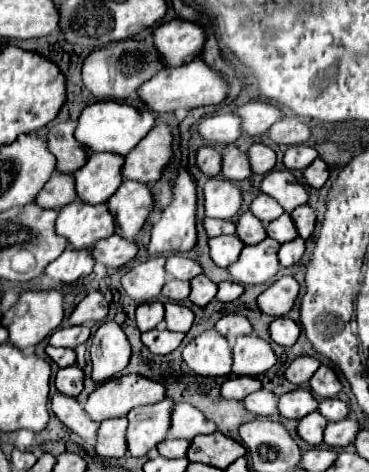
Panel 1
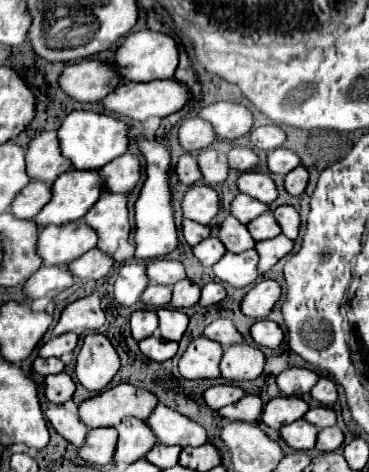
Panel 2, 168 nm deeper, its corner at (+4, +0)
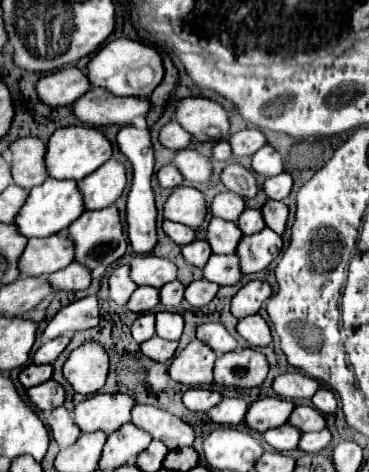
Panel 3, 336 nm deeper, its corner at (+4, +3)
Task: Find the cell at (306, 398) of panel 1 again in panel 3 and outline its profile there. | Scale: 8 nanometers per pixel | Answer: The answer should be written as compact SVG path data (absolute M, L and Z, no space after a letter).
M265 397L265 399L255 401L249 407L249 411L245 415L245 423L247 423L249 429L255 429L255 431L263 433L267 429L283 425L293 409L295 409L295 405L291 401Z

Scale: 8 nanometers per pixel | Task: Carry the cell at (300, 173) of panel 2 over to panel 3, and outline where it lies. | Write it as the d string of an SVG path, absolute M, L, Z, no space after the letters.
M281 173L281 175L275 175L275 177L265 179L265 183L263 183L263 191L265 191L265 195L267 195L269 199L283 201L283 199L289 195L291 185L293 185L291 175Z

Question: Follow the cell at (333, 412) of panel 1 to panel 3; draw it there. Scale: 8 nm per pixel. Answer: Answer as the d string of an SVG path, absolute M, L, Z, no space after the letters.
M297 405L295 411L289 415L287 423L293 423L293 427L299 427L301 433L325 429L325 417L309 405Z

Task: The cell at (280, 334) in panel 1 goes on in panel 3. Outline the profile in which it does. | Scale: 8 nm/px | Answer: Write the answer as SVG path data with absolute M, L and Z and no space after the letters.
M249 315L237 323L237 333L251 345L251 347L265 347L271 343L269 325L261 315Z

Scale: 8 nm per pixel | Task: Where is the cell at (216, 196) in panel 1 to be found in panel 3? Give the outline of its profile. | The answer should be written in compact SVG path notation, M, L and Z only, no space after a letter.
M175 187L163 205L163 215L169 221L197 229L207 215L205 197L193 187Z

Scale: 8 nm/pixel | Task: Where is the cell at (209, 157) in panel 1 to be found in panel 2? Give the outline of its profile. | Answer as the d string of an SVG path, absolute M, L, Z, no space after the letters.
M183 154L175 166L179 180L185 184L197 184L203 180L203 174L199 174L199 166L197 166L195 158L197 156L193 156L193 154Z

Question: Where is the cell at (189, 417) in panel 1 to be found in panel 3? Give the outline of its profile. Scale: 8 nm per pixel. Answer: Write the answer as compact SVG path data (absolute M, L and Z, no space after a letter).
M135 405L131 409L131 421L153 439L163 441L169 451L191 447L195 441L195 431L191 425L153 405Z

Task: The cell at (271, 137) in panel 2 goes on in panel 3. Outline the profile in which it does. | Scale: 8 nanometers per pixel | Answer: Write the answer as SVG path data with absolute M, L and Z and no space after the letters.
M243 129L229 137L229 145L235 157L253 155L257 149L265 145L265 135L259 129Z

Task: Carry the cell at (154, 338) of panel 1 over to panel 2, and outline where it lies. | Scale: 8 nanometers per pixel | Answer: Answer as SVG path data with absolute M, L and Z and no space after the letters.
M149 336L149 338L143 338L139 342L139 348L141 352L155 360L155 362L163 362L163 360L169 360L175 356L177 352L177 342L171 342L171 340L165 340L161 336Z

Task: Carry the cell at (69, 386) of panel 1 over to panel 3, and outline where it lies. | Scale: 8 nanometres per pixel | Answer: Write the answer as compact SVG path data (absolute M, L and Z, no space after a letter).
M49 379L47 383L41 383L41 385L37 385L37 387L27 389L27 397L29 397L29 401L31 401L37 409L41 409L41 411L51 411L51 409L63 405L63 401L65 401L65 391L63 391L63 387L61 387L59 383L55 383L53 379Z

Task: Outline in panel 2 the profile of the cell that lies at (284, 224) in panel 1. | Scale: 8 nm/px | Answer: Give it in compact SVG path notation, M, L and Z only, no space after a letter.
M271 212L261 214L259 218L251 220L251 222L247 224L247 228L249 228L251 236L253 236L257 242L261 242L261 240L269 240L269 238L275 238L275 236L279 236L279 232L281 232L281 230L279 230L279 224L275 222L275 218L273 218Z

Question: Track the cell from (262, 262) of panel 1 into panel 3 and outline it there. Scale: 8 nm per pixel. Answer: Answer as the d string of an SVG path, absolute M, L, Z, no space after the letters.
M211 255L203 267L203 279L217 285L235 285L241 279L237 255Z

